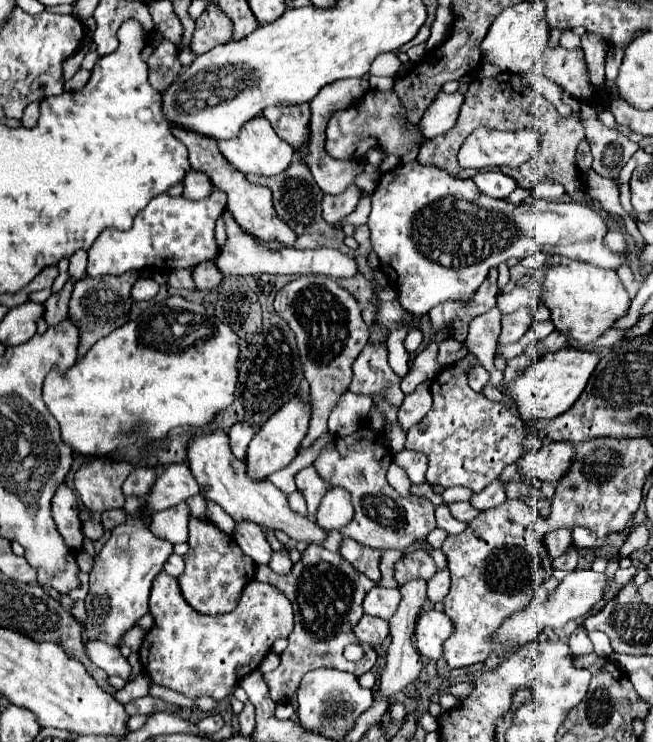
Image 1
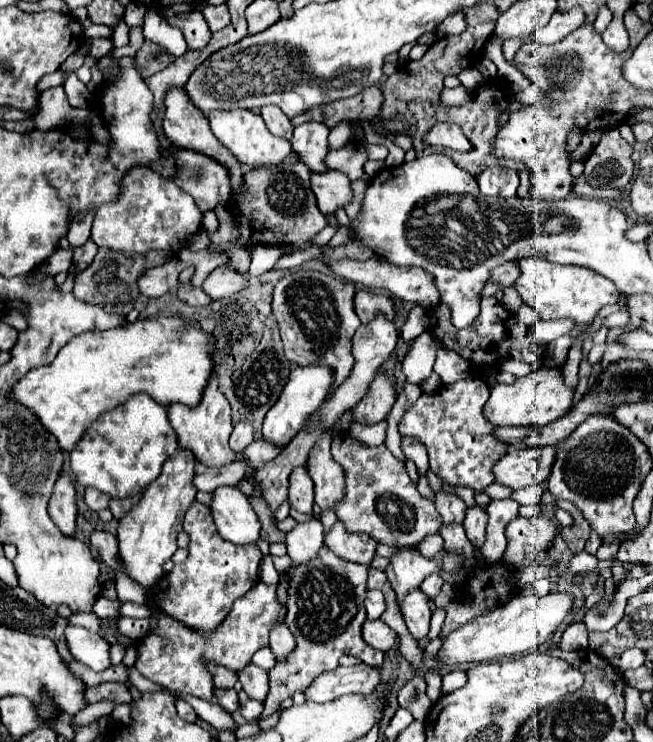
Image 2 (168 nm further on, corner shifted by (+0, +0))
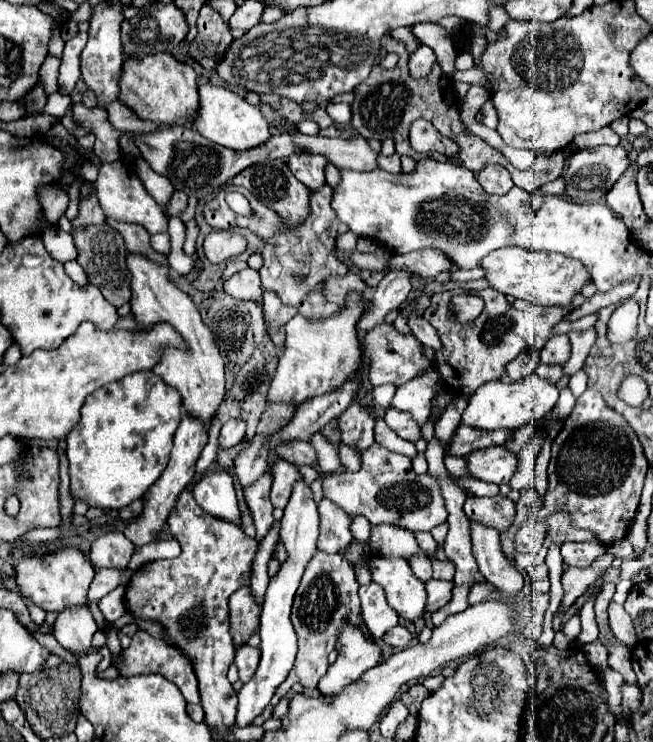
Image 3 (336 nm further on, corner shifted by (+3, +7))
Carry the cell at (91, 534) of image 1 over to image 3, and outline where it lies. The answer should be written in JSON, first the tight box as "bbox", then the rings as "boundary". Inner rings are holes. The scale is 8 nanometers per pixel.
{"bbox":[89,532,135,570],"boundary":[[[107,532],[91,544],[89,560],[95,568],[125,570],[133,552],[135,546],[123,536],[123,532]]]}

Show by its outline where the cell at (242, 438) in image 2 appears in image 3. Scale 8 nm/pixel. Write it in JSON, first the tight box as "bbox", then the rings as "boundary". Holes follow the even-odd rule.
{"bbox":[219,418,245,448],"boundary":[[[229,418],[219,434],[221,448],[233,448],[235,444],[241,444],[245,438],[245,422],[239,418]]]}

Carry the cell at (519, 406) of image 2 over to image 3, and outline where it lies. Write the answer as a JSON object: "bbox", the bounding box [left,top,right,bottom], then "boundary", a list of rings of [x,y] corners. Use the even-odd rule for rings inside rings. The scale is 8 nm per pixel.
{"bbox":[461,374,559,430],"boundary":[[[531,374],[519,382],[505,382],[505,380],[493,380],[483,384],[475,394],[469,396],[469,406],[465,408],[461,422],[471,426],[471,428],[481,428],[481,430],[517,430],[531,420],[537,422],[541,420],[557,402],[559,390],[555,384]]]}

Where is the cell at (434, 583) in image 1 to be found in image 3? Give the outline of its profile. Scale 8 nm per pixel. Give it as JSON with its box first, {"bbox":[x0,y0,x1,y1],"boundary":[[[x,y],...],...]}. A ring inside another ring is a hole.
{"bbox":[409,556,431,582],"boundary":[[[411,556],[409,564],[411,564],[411,568],[413,568],[413,574],[415,574],[421,582],[431,580],[431,558],[429,558],[429,556]]]}

